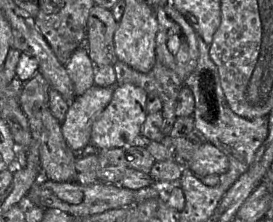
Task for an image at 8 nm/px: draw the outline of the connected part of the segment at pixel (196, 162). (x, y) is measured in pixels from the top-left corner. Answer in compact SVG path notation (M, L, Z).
M208 141L203 142L185 163L197 177L221 175L229 167L227 156Z

